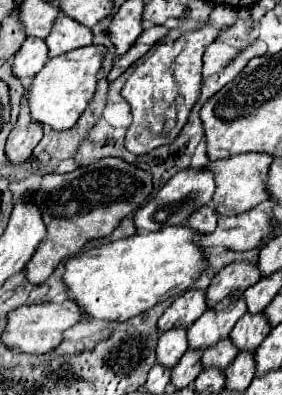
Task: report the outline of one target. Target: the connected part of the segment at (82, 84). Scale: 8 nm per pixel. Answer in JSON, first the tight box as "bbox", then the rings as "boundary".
{"bbox":[26,44,106,130],"boundary":[[[90,44],[48,60],[46,66],[32,78],[32,84],[28,88],[26,98],[28,98],[32,122],[38,122],[52,130],[72,128],[94,96],[96,72],[100,70],[104,54],[106,54],[104,46]]]}

